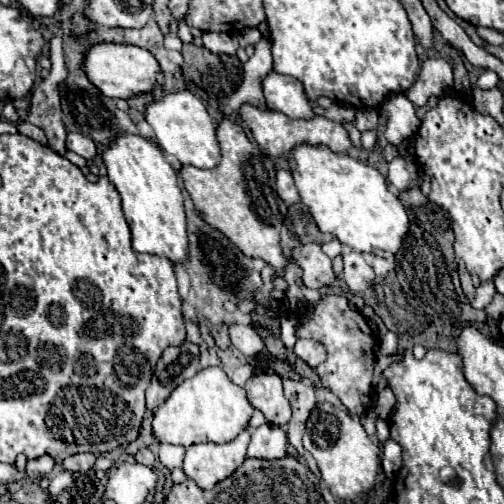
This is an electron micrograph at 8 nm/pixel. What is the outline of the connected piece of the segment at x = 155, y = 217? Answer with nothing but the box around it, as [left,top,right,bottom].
[102,136,188,264]

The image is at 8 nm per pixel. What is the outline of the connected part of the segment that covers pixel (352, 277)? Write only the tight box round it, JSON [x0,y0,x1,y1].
[344,252,376,294]

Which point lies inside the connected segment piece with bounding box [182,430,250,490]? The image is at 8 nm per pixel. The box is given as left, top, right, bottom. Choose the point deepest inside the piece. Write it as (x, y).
(207, 464)

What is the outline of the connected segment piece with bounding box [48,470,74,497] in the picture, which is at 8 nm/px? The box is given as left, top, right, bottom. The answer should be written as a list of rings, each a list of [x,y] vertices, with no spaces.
[[[64,470],[51,480],[48,492],[50,492],[52,496],[56,497],[73,482],[72,472]]]

